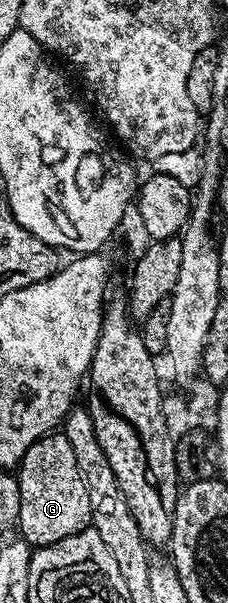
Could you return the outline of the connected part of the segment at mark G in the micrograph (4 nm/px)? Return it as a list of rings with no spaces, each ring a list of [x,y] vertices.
[[[53,431],[48,434],[47,437],[39,437],[34,444],[26,451],[26,455],[18,466],[18,480],[20,484],[21,491],[21,511],[20,518],[18,522],[18,533],[21,538],[24,538],[32,547],[39,547],[42,545],[53,545],[58,543],[62,539],[66,539],[70,535],[75,533],[81,533],[83,529],[89,528],[92,512],[90,511],[90,495],[88,494],[88,488],[86,483],[82,479],[80,474],[80,468],[78,467],[78,459],[74,455],[74,450],[70,448],[70,439],[66,439],[63,435],[63,432]]]

